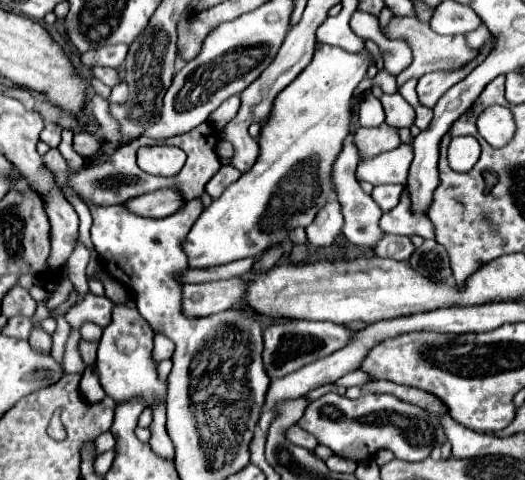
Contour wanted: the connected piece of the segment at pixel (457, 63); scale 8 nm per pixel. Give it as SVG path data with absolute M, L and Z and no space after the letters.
M393 17L389 27L387 27L387 37L389 39L399 39L403 37L409 47L413 49L413 61L411 65L401 71L397 75L397 83L403 85L407 79L415 77L423 77L425 73L431 73L431 71L451 71L451 69L461 69L463 65L469 65L471 61L475 61L475 57L479 55L481 49L473 49L469 47L469 43L465 41L463 35L453 35L453 37L443 37L443 35L437 35L429 29L427 23L421 23L417 17Z

